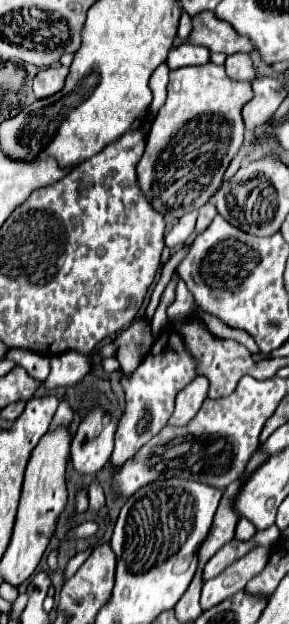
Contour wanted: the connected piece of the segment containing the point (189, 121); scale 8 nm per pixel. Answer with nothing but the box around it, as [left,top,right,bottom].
[137,63,253,219]

